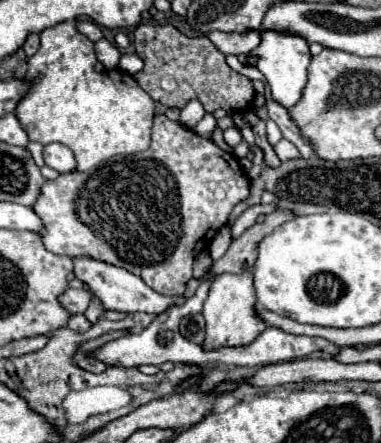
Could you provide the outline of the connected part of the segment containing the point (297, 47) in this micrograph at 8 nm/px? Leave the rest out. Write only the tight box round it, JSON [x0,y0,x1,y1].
[251,30,311,108]

